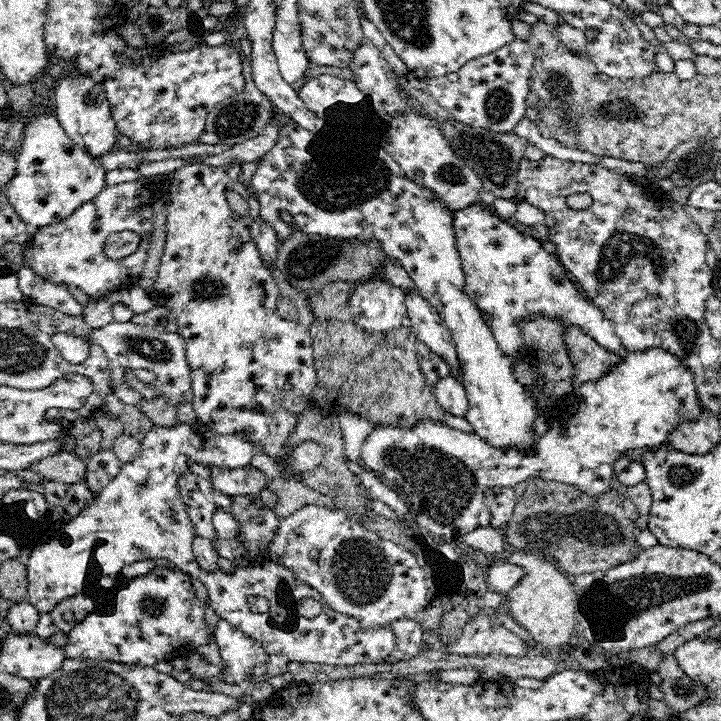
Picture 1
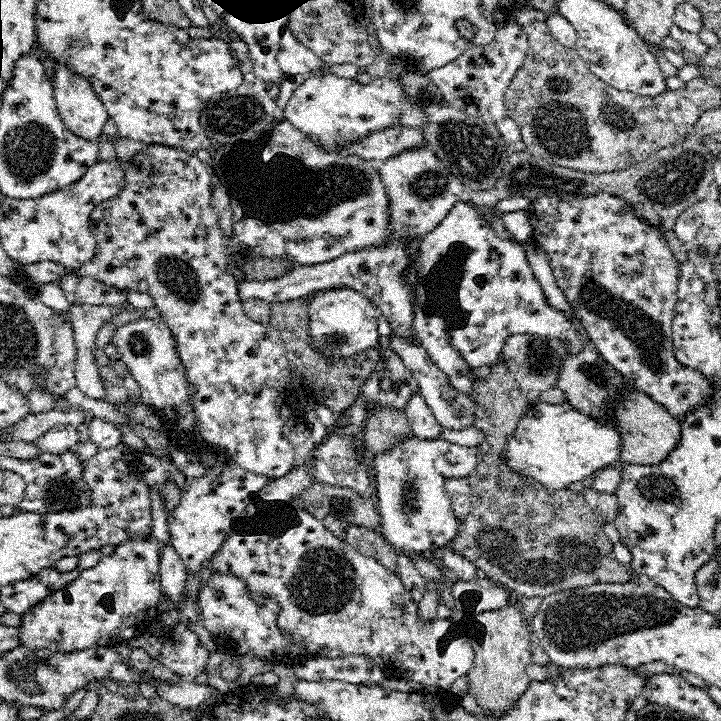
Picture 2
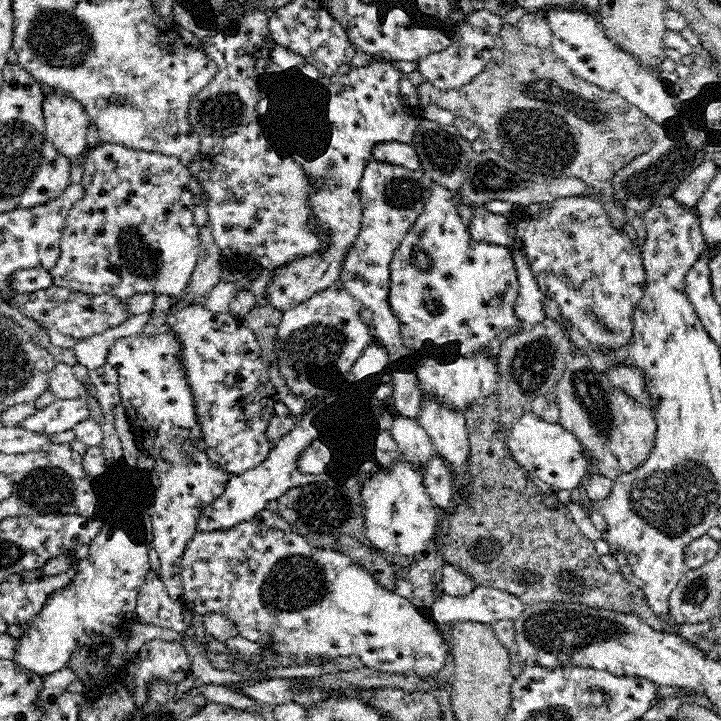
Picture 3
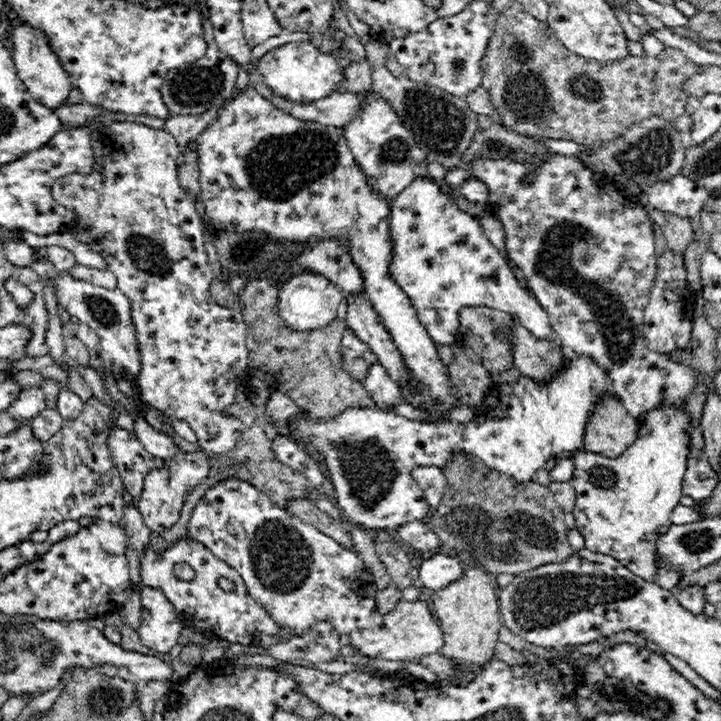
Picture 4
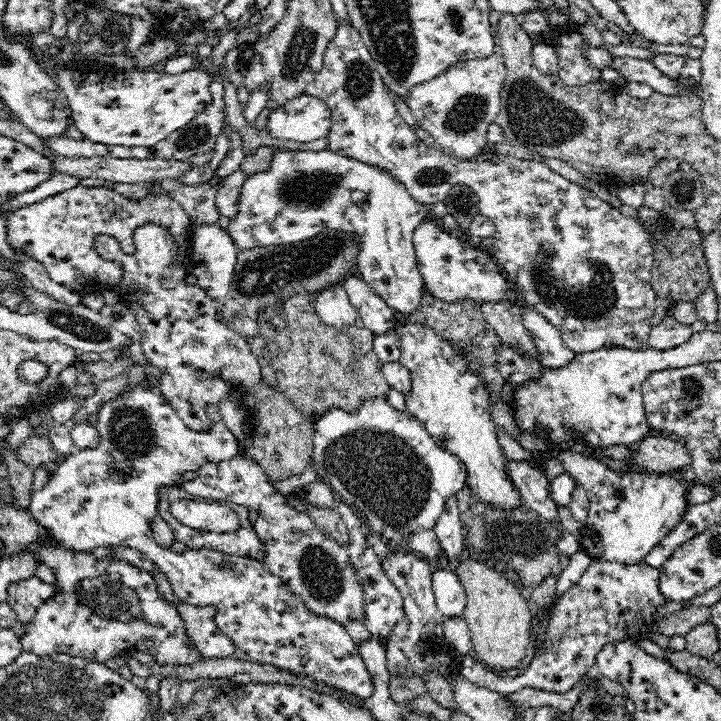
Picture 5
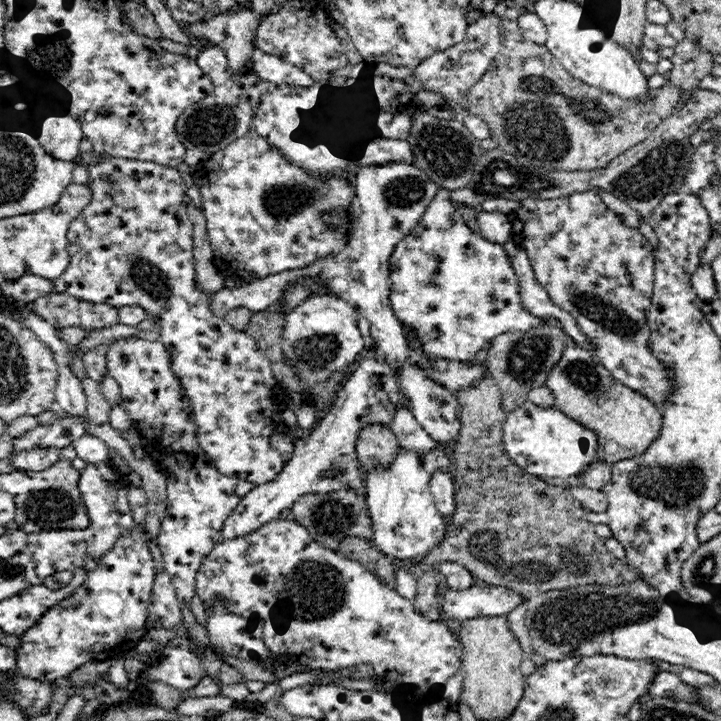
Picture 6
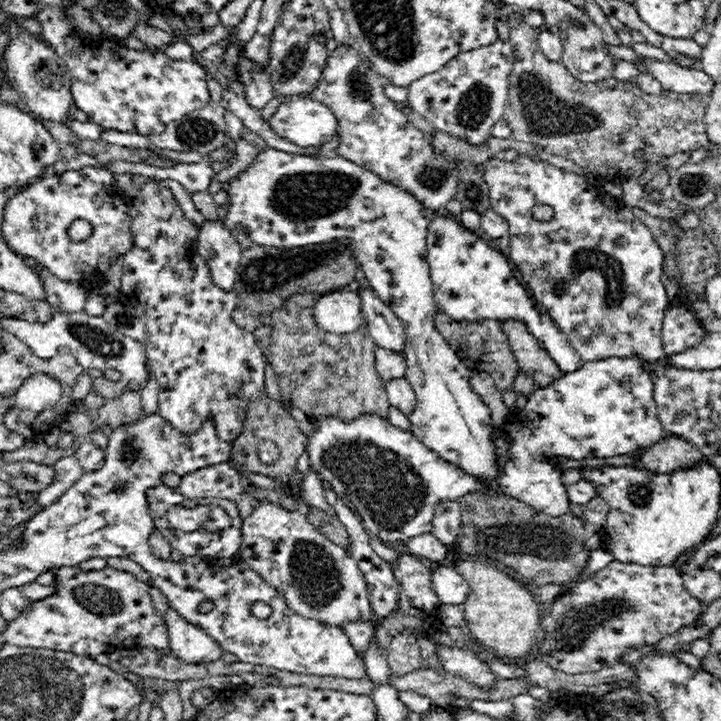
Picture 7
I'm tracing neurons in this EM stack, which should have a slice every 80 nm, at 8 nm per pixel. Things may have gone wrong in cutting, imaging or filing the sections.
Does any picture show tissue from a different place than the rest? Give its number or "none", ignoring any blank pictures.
none

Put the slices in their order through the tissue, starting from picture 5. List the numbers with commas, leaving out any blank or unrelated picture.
5, 7, 1, 4, 2, 6, 3

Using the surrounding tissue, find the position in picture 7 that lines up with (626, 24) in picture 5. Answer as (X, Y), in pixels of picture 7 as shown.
(633, 20)

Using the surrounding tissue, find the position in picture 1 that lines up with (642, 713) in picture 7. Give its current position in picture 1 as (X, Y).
(675, 691)

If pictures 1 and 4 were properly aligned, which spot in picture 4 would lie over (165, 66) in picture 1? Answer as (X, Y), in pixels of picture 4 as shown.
(124, 23)

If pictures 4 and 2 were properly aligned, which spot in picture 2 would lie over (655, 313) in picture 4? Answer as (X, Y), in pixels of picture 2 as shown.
(687, 329)

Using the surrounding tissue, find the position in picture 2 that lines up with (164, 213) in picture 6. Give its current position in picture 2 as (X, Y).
(186, 201)

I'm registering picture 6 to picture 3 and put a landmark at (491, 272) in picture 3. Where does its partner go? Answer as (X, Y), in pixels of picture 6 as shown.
(490, 271)

